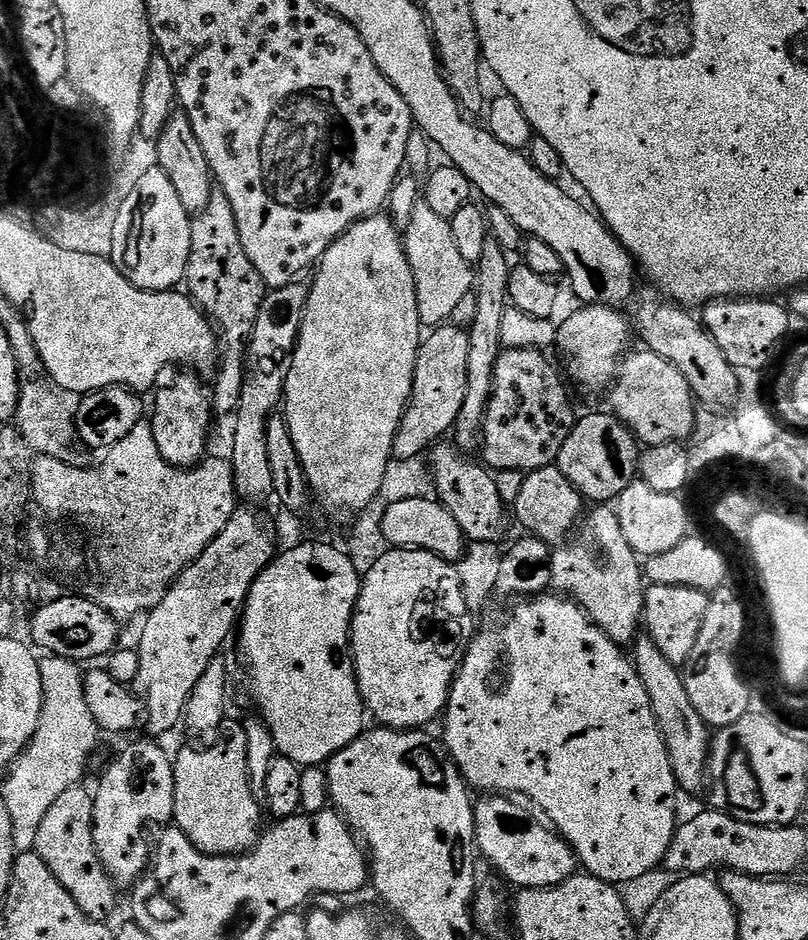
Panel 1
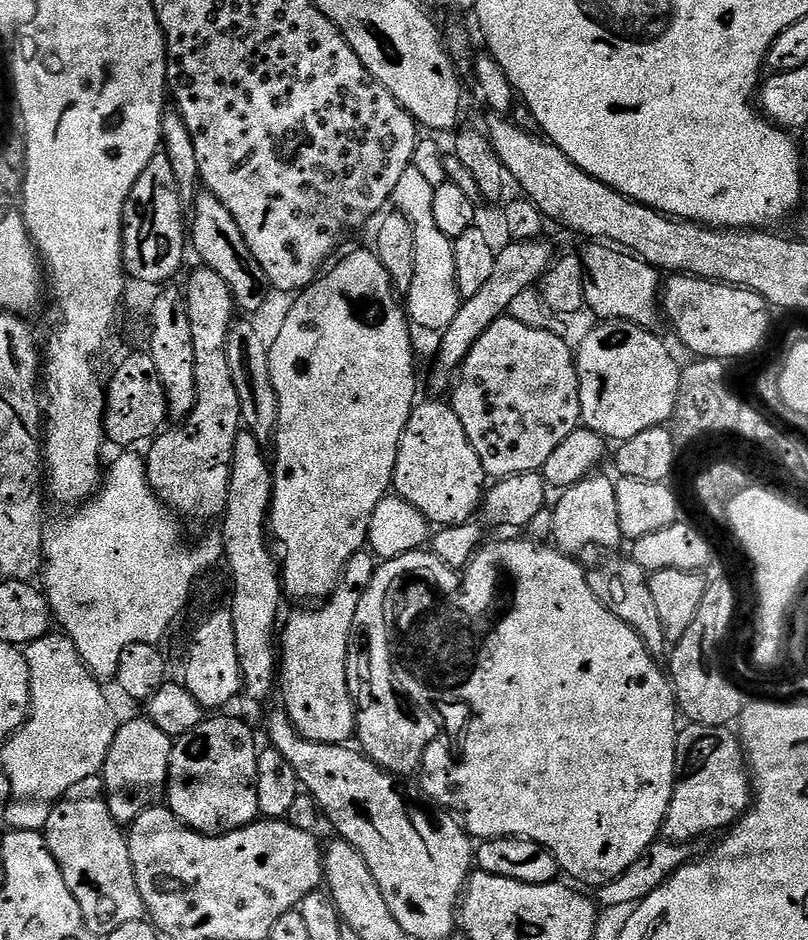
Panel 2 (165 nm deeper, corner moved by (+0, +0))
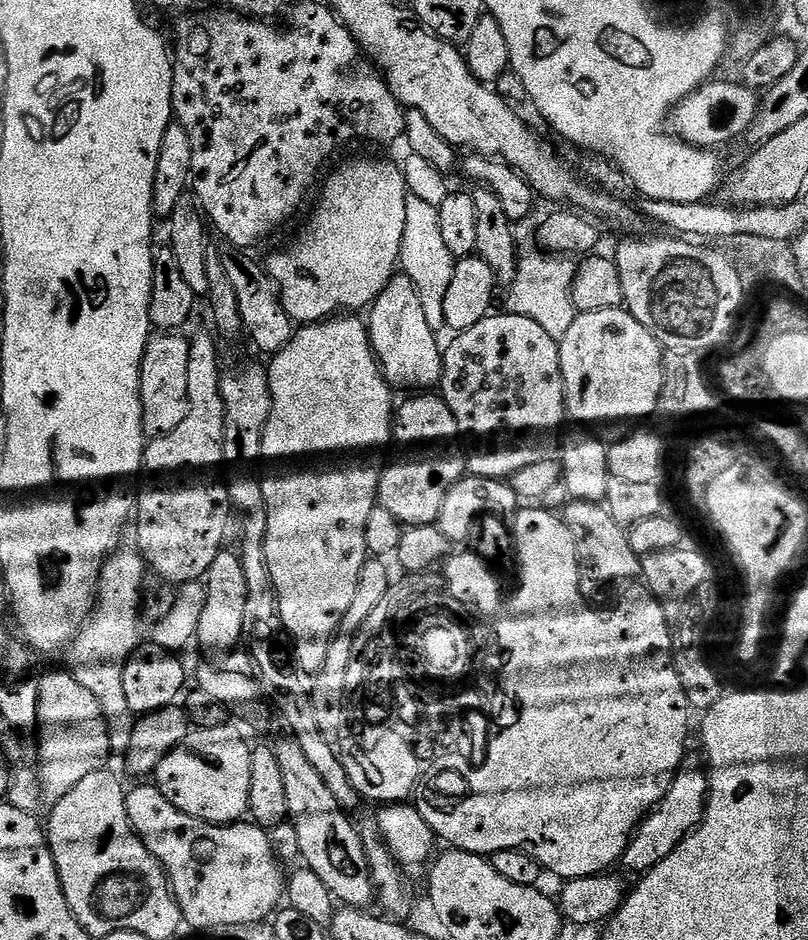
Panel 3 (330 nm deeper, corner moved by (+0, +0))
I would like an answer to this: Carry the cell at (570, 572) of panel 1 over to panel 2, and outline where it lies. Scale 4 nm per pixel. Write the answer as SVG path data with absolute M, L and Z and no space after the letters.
M601 474L587 476L577 484L559 493L560 501L554 504L554 530L552 540L566 556L580 558L587 548L616 548L624 535L618 526L618 498L615 483Z

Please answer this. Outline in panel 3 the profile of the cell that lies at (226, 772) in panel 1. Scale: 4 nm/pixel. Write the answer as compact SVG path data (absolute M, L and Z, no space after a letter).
M231 723L217 728L198 728L189 731L185 738L170 754L158 762L154 773L154 787L182 814L190 814L190 818L201 820L207 824L235 824L249 815L250 802L250 762L253 745L244 741L244 736Z

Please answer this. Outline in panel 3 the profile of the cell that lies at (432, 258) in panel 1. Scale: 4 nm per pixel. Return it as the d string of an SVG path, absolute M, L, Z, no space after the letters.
M411 194L406 198L406 230L402 230L399 267L403 275L410 278L422 302L427 325L432 329L444 328L442 310L446 303L446 290L450 287L450 278L454 278L457 257L450 254L446 242L442 242L442 226L438 223L438 207L430 205Z

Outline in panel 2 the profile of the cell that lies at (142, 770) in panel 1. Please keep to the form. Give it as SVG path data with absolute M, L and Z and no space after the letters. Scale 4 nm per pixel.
M147 718L128 720L125 724L123 721L117 727L114 742L110 742L110 754L106 754L102 779L110 814L121 826L130 826L138 814L165 795L173 743L173 737L162 734L155 722Z

